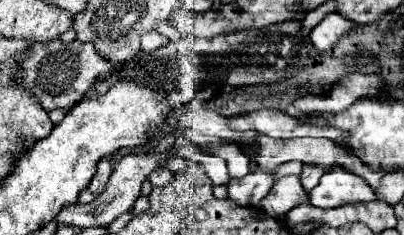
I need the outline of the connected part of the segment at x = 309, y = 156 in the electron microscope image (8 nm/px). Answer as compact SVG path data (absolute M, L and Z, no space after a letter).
M261 136L257 140L259 144L259 152L257 152L257 162L265 168L265 170L275 170L279 164L283 162L289 162L289 160L299 160L299 162L317 162L321 164L323 168L345 168L349 172L355 172L357 176L363 176L371 188L379 188L379 182L381 178L385 176L385 172L381 168L375 168L375 166L369 166L365 164L363 160L359 160L357 156L351 156L347 154L347 150L343 150L343 146L339 146L337 142L333 140L327 140L327 138L291 138L291 140L275 140L275 138L269 138L269 136Z

